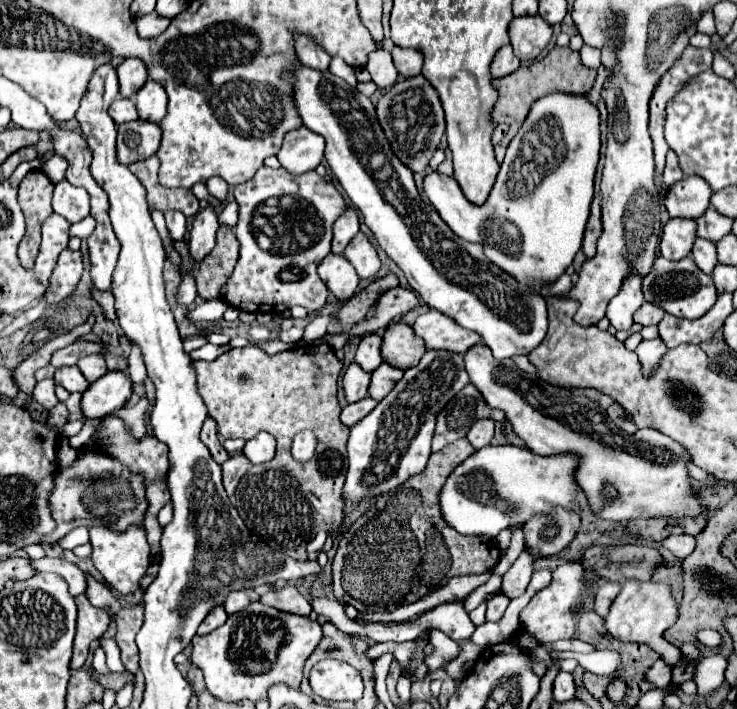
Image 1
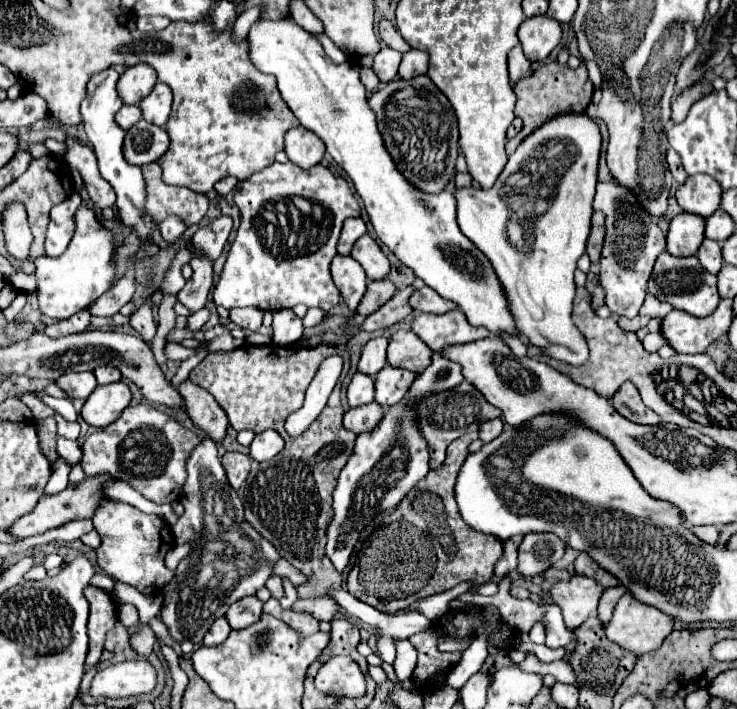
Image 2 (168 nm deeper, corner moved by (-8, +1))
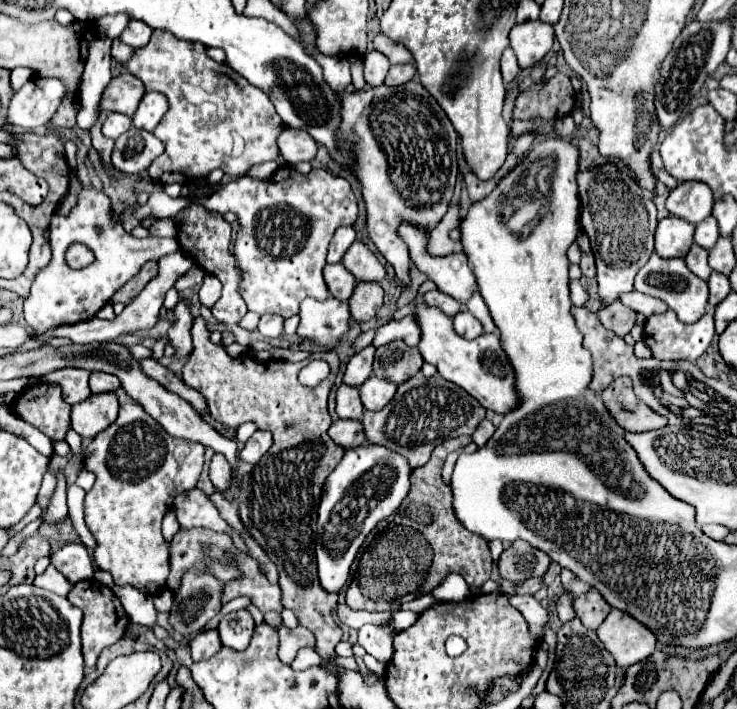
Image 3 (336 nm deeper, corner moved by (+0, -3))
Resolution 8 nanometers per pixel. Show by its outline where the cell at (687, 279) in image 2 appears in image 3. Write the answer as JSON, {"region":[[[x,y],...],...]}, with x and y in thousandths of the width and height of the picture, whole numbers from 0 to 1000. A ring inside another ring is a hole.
{"region":[[[886,357],[883,365],[875,371],[875,377],[867,379],[862,391],[862,410],[902,425],[905,433],[916,439],[927,456],[943,456],[946,450],[951,450],[962,419],[959,396],[951,396],[943,385],[938,385],[927,365],[897,365],[891,357]]]}

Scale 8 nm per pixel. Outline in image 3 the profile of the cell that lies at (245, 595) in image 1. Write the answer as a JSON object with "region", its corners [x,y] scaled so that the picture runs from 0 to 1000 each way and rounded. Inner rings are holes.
{"region":[[[324,859],[305,867],[294,884],[300,896],[300,907],[322,918],[330,918],[338,910],[343,887],[346,887],[346,876],[335,859]]]}

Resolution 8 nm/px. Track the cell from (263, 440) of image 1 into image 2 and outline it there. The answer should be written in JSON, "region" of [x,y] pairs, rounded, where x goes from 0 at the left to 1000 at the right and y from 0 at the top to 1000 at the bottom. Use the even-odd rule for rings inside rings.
{"region":[[[362,605],[362,608],[354,608],[354,611],[346,614],[346,619],[341,625],[341,639],[338,642],[346,650],[351,650],[351,653],[354,650],[365,650],[384,633],[384,628],[387,628],[384,616],[376,608]]]}

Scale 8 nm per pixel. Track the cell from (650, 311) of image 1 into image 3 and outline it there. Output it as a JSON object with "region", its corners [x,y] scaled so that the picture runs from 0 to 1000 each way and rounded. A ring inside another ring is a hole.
{"region":[[[856,410],[853,416],[843,416],[840,425],[843,425],[848,433],[853,433],[853,436],[859,436],[859,439],[875,444],[875,447],[883,447],[883,444],[889,444],[889,441],[905,439],[905,430],[902,430],[897,422],[878,419],[878,416],[864,413],[864,410]]]}

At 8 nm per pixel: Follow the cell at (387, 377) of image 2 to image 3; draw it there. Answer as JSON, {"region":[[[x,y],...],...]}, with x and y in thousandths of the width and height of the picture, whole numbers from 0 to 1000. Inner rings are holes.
{"region":[[[503,529],[487,546],[487,554],[490,554],[490,566],[493,566],[495,577],[514,580],[514,577],[520,577],[533,563],[533,557],[539,554],[539,543],[525,537],[525,535],[514,535],[514,532]]]}

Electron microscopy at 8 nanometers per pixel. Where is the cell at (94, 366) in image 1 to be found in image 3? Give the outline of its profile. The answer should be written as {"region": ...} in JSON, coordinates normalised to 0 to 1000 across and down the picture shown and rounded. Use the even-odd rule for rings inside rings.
{"region":[[[123,526],[121,546],[126,554],[142,554],[142,551],[159,551],[164,546],[161,535],[148,526]]]}

